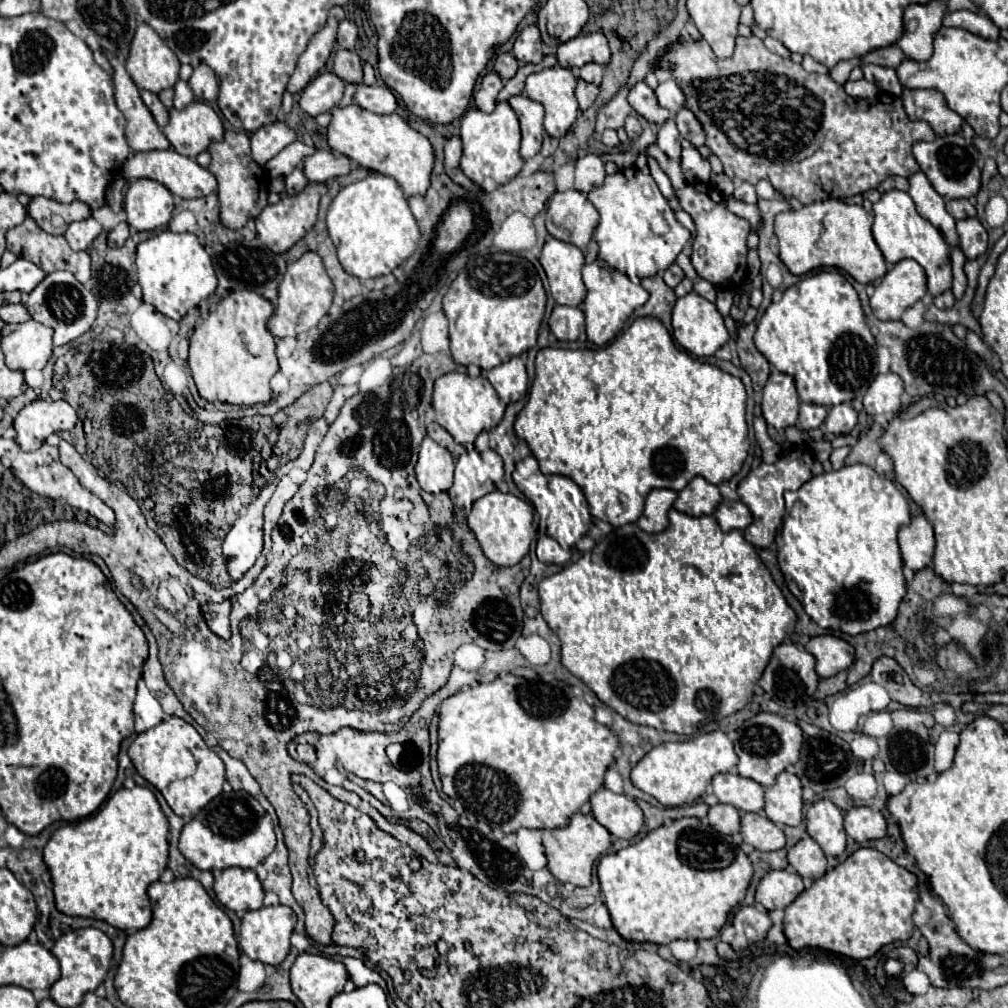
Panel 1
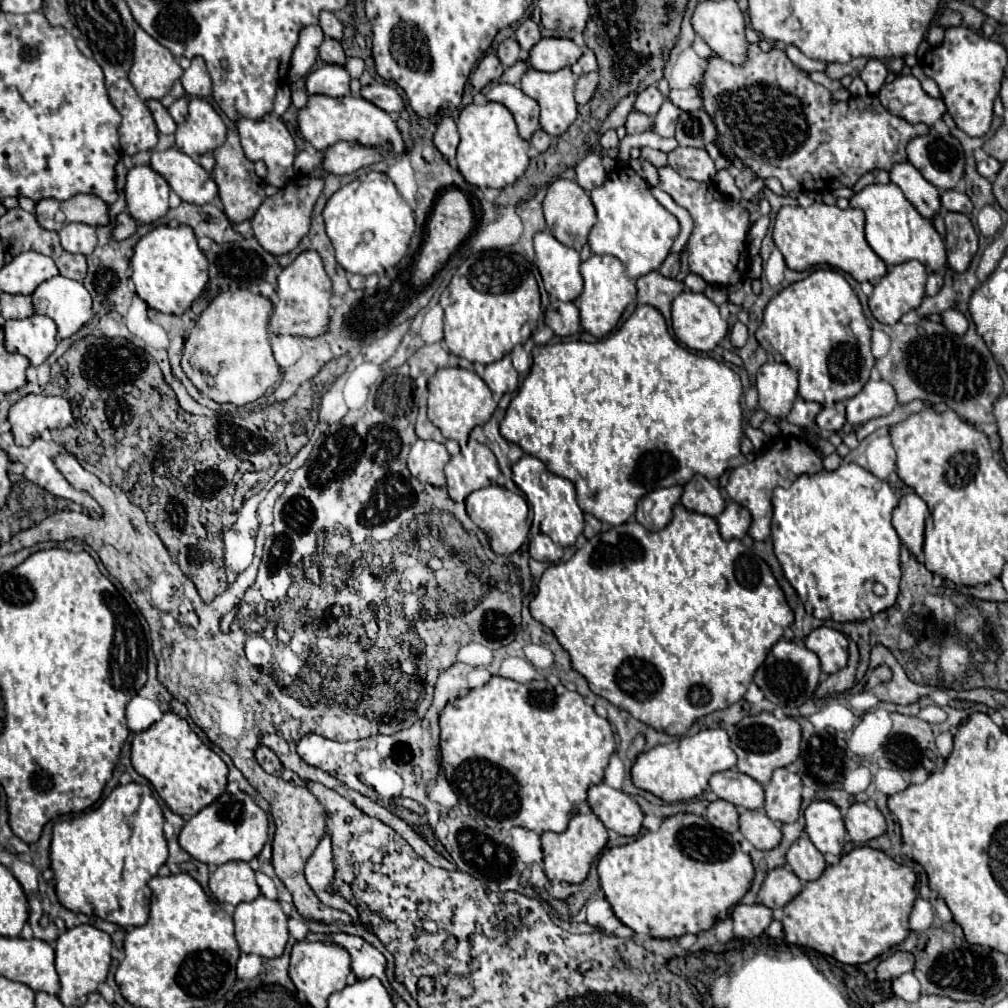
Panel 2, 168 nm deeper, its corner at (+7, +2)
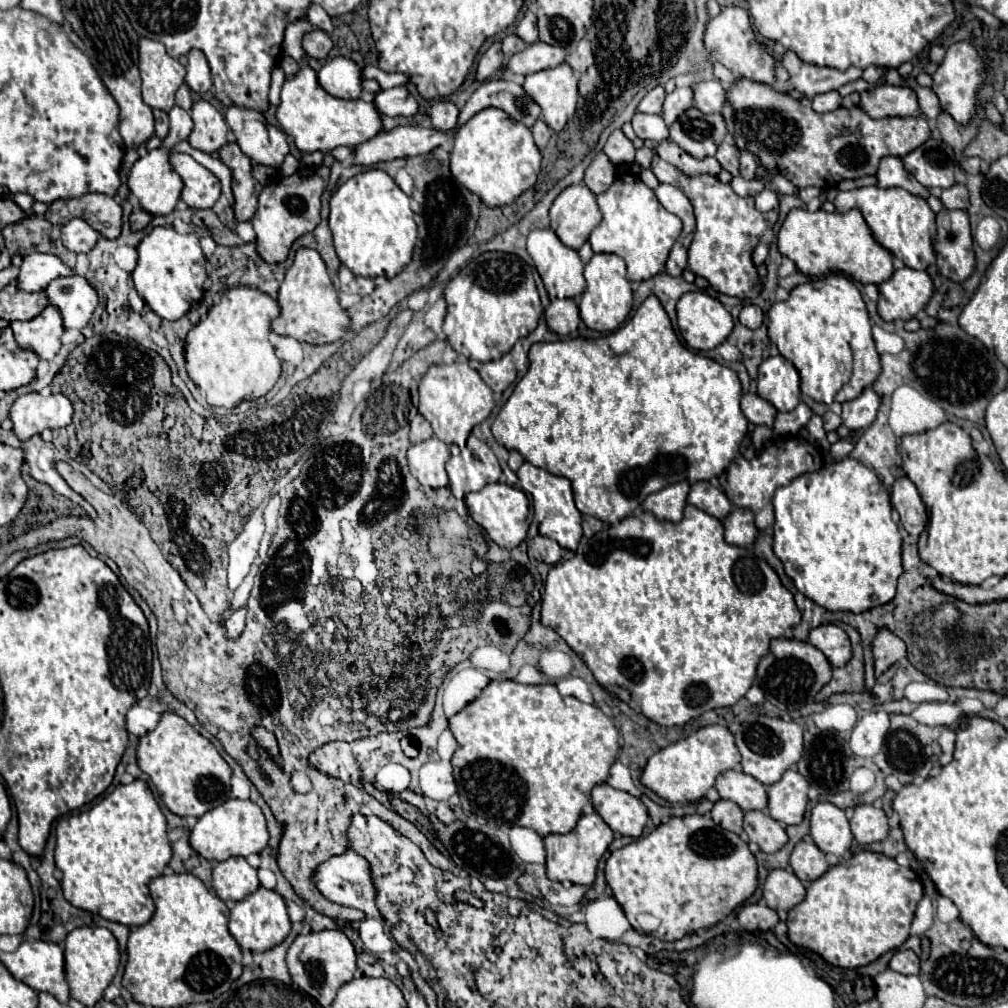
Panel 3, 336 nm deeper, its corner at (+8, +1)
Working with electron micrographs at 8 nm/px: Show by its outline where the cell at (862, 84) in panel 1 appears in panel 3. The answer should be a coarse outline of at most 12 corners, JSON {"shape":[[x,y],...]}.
{"shape":[[837,91],[813,97],[817,113],[839,109],[843,97]]}

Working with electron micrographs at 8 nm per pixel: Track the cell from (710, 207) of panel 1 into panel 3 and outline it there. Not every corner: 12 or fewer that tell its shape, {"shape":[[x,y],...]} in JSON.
{"shape":[[657,155],[659,183],[683,191],[697,229],[689,269],[717,293],[757,297],[751,253],[761,213],[713,175],[685,177]]}

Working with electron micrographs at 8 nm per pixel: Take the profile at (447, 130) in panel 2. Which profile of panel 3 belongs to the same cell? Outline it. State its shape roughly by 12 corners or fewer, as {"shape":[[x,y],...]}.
{"shape":[[451,101],[431,105],[433,129],[447,133],[457,127],[459,111]]}

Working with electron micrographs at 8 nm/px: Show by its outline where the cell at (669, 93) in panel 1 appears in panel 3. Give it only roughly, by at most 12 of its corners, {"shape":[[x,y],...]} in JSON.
{"shape":[[701,81],[693,103],[701,113],[719,113],[725,91],[719,81]]}

